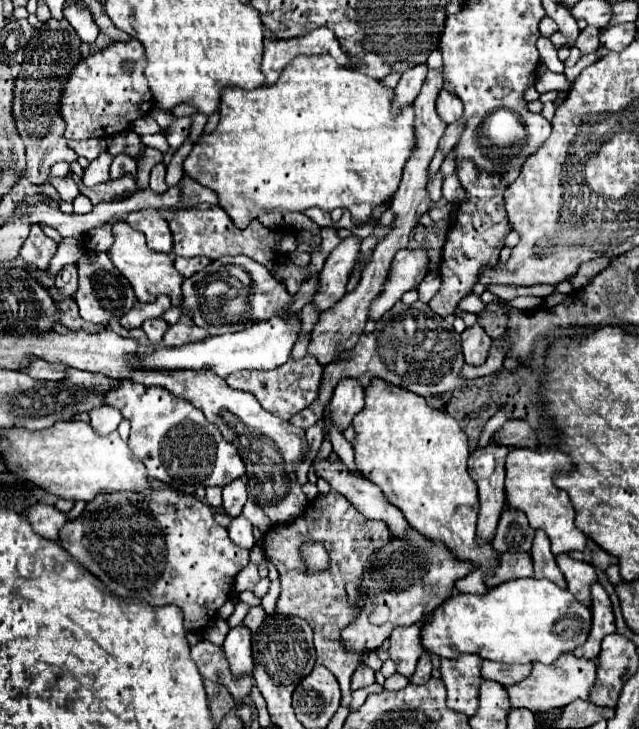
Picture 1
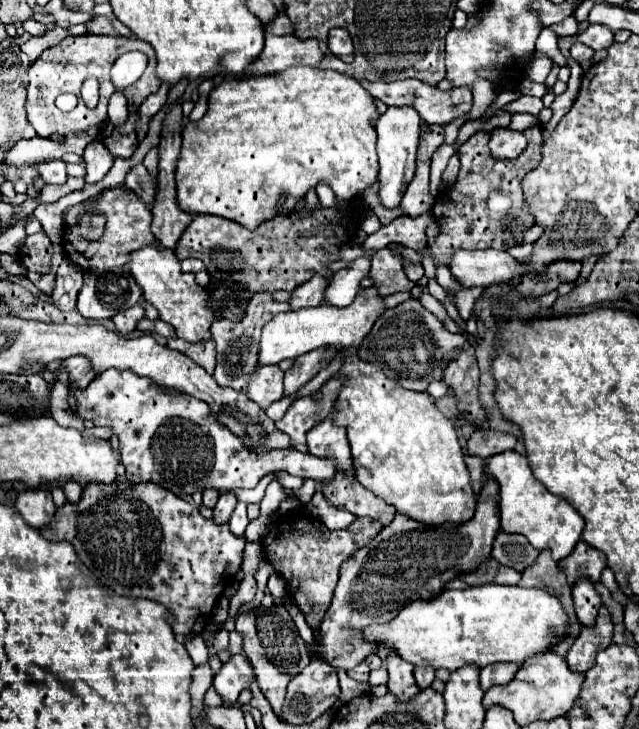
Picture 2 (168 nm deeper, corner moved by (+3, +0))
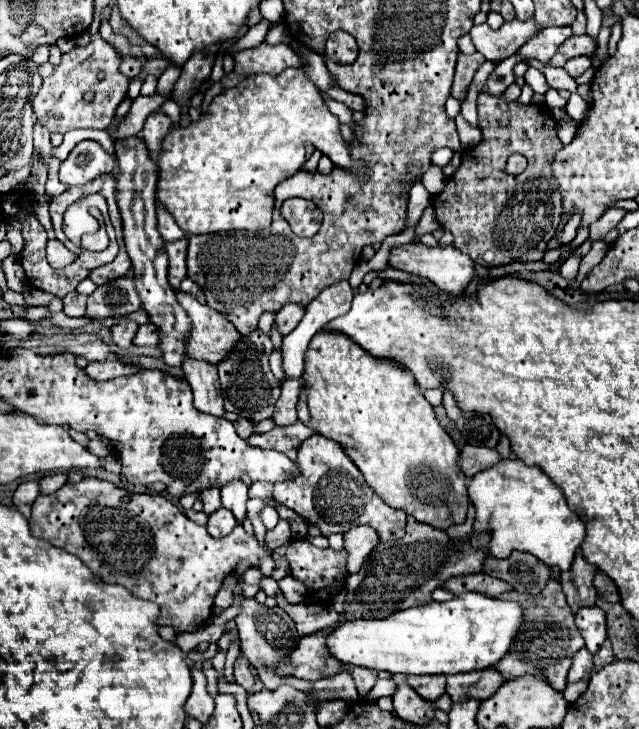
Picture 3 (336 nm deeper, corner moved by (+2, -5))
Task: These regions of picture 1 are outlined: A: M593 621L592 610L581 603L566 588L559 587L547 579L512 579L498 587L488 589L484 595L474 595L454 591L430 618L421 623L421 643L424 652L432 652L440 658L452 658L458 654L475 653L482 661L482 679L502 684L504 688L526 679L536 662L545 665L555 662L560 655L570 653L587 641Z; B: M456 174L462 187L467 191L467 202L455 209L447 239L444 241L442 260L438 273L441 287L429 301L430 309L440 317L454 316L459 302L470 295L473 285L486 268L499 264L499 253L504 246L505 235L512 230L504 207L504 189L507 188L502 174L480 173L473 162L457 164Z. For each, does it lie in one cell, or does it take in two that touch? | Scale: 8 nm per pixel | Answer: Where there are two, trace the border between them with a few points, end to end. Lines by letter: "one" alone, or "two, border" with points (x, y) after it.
A: two, border (484, 660), (498, 660), (505, 663), (529, 662), (531, 664)
B: one

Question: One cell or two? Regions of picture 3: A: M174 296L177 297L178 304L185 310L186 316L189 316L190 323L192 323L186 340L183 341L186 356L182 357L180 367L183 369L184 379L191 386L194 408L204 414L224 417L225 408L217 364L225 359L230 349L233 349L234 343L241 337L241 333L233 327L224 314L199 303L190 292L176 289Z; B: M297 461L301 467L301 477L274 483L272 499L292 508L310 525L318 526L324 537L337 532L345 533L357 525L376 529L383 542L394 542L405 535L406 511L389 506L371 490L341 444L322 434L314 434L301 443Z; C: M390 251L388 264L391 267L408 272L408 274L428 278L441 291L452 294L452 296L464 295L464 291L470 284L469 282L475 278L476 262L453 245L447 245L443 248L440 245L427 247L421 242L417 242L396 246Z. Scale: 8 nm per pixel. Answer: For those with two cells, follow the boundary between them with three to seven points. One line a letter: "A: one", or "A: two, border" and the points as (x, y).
A: two, border (186, 355), (195, 356), (198, 359), (204, 359), (216, 365)
B: one
C: one

